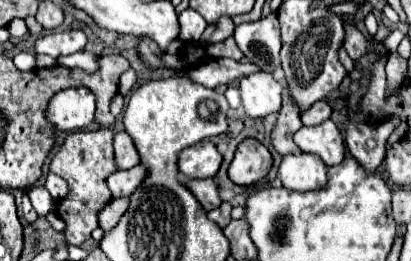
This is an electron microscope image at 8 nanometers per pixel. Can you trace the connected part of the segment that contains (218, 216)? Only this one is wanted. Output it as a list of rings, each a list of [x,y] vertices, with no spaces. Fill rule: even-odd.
[[[222,203],[218,209],[208,213],[208,219],[212,219],[214,223],[218,223],[224,229],[230,223],[230,211],[232,211],[232,205],[230,203]]]

